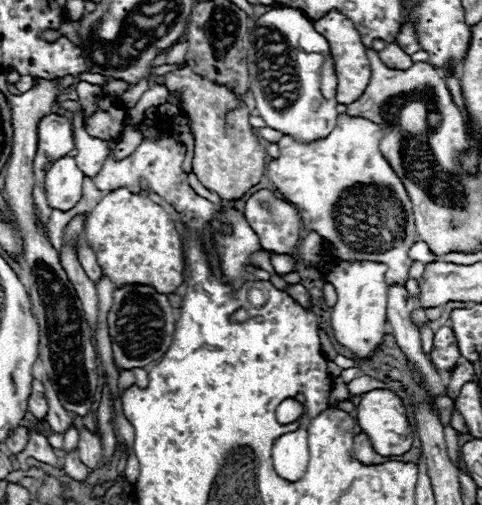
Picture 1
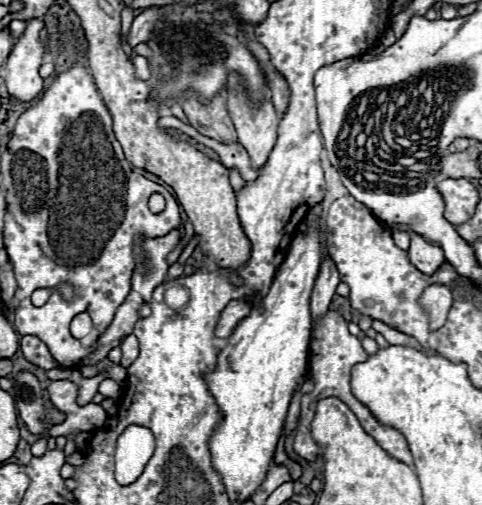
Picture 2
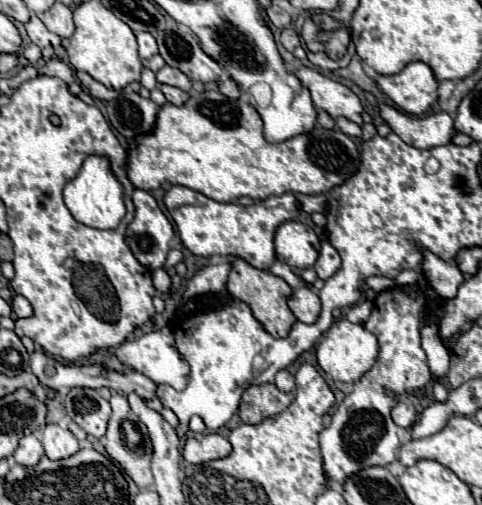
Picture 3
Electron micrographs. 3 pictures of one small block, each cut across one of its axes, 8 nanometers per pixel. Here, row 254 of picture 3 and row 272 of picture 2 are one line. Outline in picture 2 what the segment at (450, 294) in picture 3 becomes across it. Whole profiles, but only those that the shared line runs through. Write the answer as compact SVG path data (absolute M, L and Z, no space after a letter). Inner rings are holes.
M410 232L410 238L412 238L412 244L410 244L408 256L410 256L410 262L418 270L422 270L424 274L434 274L434 270L438 270L438 266L446 264L444 250L440 246L426 242L420 234L414 234L414 232Z

